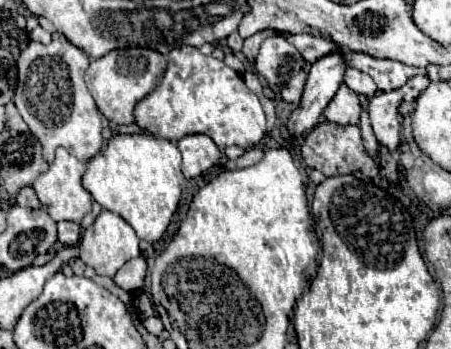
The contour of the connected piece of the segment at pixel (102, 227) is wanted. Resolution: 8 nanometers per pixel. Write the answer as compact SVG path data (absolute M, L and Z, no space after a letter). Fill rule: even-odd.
M101 211L101 215L95 219L95 223L85 231L83 239L81 239L81 255L79 259L93 267L97 275L105 275L105 277L113 277L129 259L141 255L139 251L139 237L135 235L133 227L121 219L119 215L111 213L111 211Z

